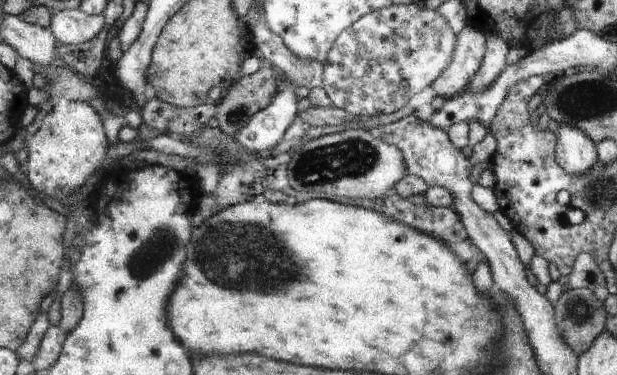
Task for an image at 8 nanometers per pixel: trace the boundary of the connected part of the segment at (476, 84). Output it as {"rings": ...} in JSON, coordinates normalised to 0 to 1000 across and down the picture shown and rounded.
{"rings":[[[786,85],[786,93],[788,136],[776,187],[765,203],[757,235],[763,243],[778,243],[783,232],[794,227],[823,173],[820,155],[825,120],[820,107],[799,85]]]}

